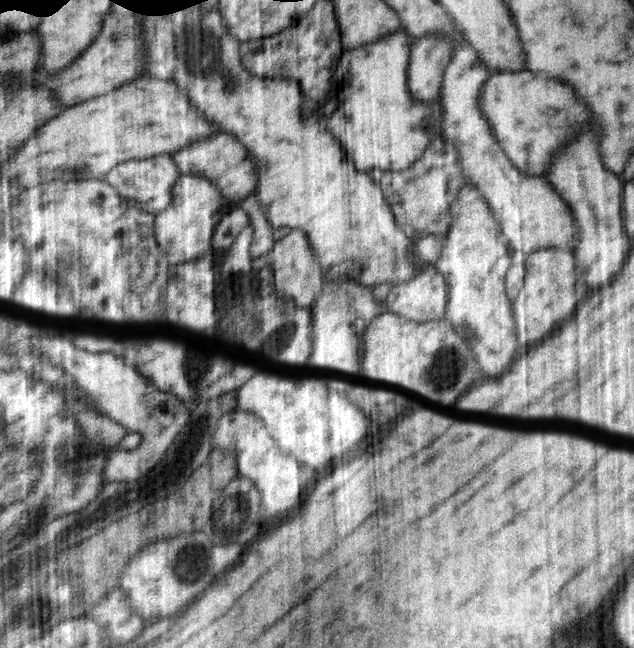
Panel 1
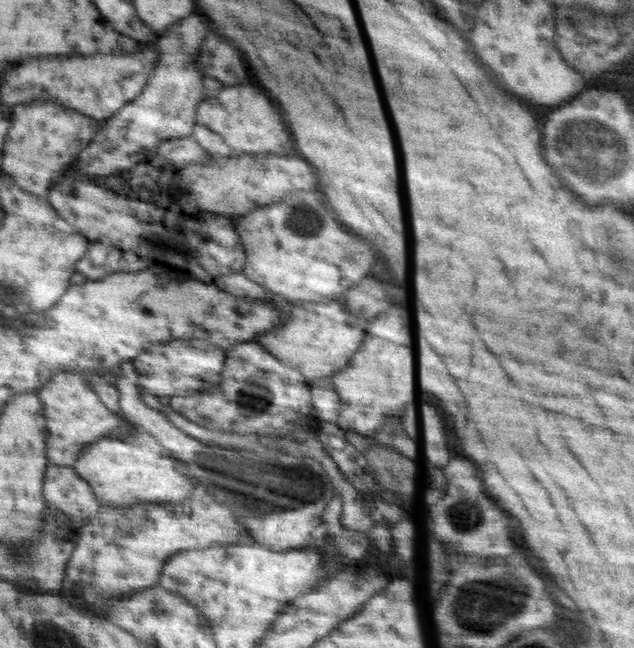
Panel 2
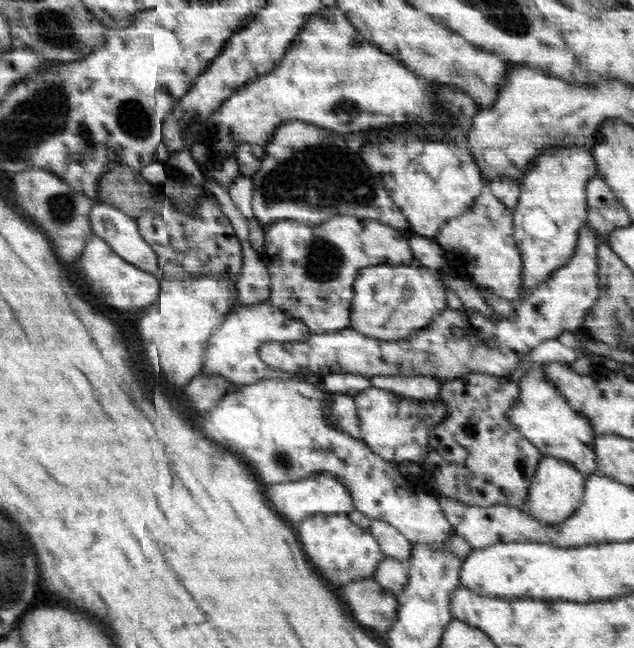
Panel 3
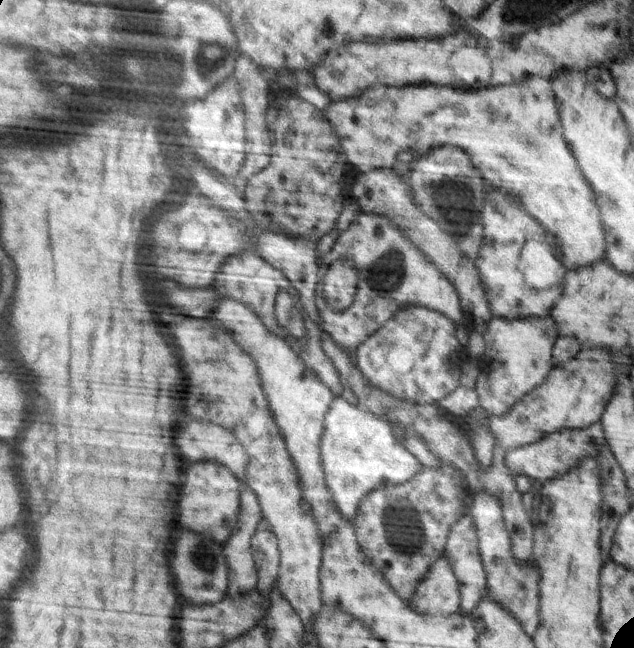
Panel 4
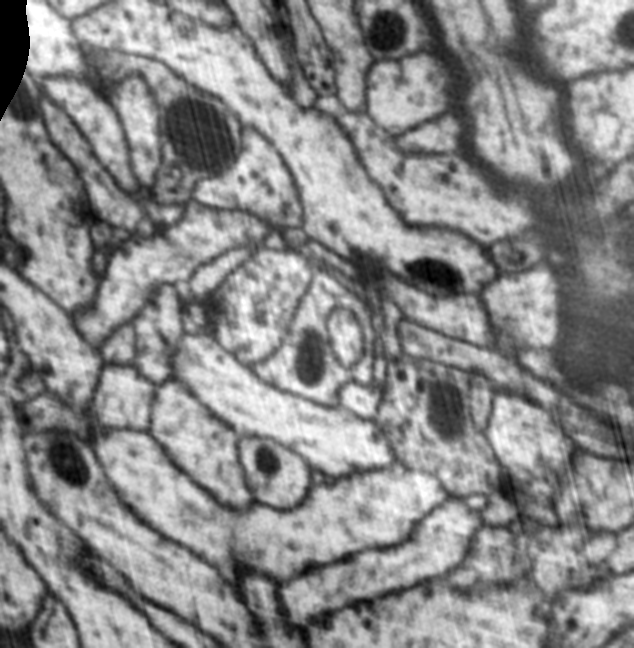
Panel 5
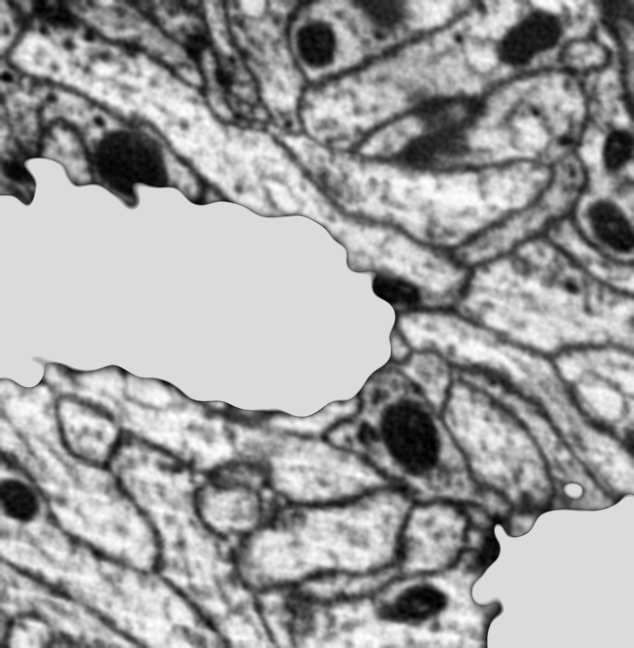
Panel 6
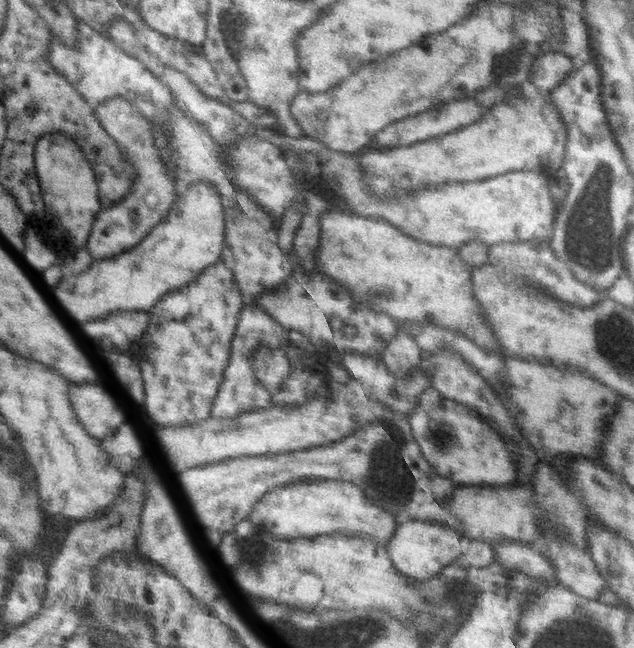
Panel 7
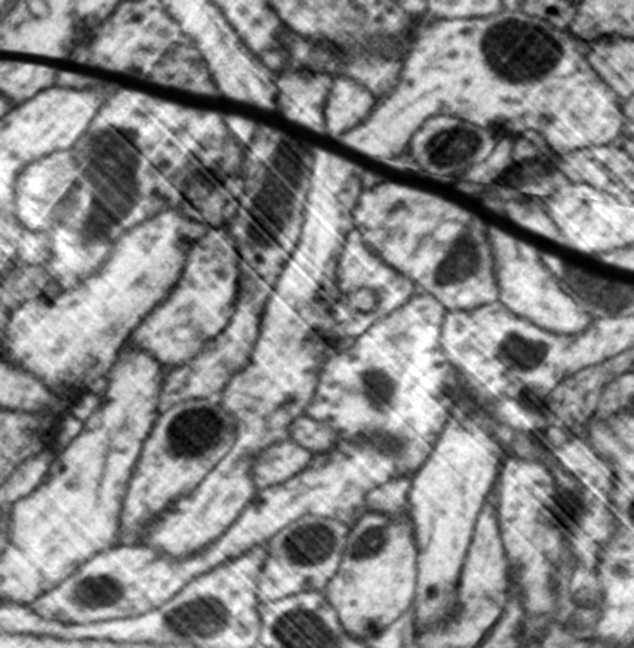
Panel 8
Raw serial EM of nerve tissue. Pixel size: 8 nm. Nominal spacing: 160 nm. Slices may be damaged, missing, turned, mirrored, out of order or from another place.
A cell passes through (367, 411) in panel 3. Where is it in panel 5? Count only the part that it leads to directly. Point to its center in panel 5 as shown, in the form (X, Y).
(260, 182)

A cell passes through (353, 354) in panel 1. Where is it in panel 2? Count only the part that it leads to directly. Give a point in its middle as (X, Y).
(320, 338)

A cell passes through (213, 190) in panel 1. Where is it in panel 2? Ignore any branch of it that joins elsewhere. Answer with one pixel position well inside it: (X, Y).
(131, 468)

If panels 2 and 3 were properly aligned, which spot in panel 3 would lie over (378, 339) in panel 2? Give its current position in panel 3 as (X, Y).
(208, 340)

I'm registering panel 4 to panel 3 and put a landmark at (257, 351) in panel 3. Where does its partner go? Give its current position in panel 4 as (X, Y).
(279, 305)

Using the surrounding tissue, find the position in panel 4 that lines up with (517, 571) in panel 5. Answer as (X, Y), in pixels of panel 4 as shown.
(272, 4)

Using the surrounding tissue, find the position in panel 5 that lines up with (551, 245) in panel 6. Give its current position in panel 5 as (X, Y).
(613, 250)

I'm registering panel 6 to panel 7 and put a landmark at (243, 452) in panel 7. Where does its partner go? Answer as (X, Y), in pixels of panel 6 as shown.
(275, 428)

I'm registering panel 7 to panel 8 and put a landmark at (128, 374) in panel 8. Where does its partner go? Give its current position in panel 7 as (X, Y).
(442, 548)

